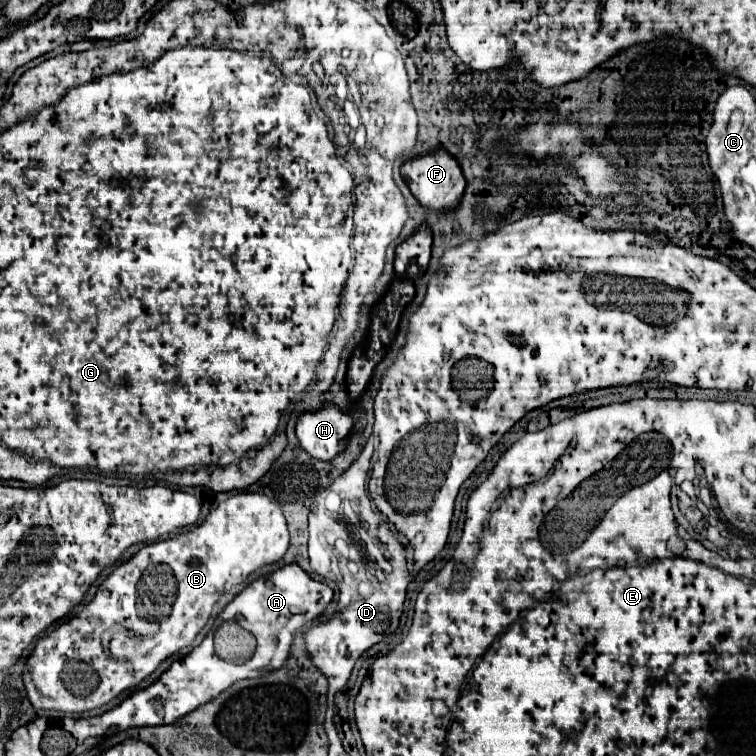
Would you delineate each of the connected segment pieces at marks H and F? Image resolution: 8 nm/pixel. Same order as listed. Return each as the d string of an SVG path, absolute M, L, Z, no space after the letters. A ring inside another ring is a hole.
M318 406L304 412L296 424L296 436L302 448L318 460L338 456L352 430L352 416L338 406Z
M434 150L428 154L416 156L408 162L404 162L400 172L402 172L402 178L406 180L406 184L410 186L412 194L418 198L418 202L424 208L432 208L432 210L456 208L456 204L460 202L464 188L466 188L466 180L464 180L464 174L462 174L458 160L446 150Z

